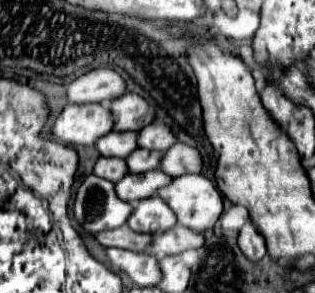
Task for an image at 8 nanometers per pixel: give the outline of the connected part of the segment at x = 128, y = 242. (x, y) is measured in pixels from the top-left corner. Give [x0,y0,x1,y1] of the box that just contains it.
[95,225,151,253]

